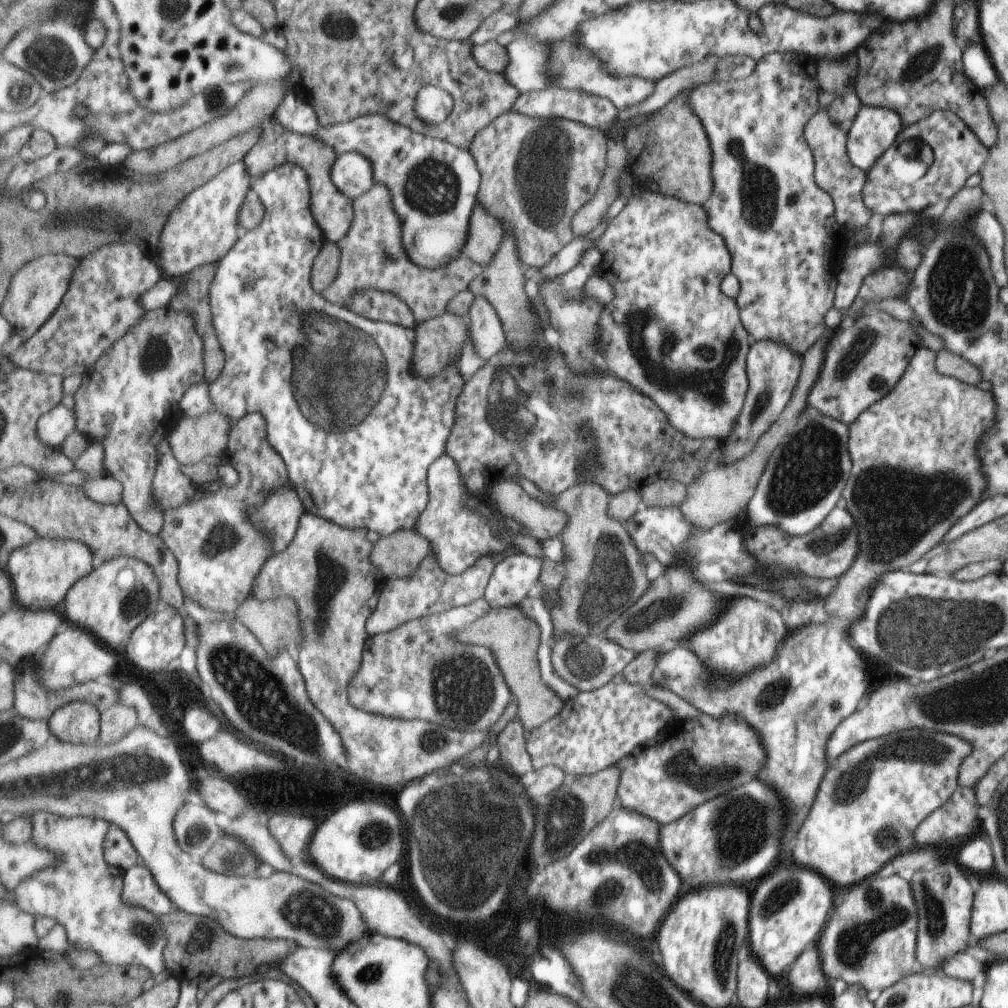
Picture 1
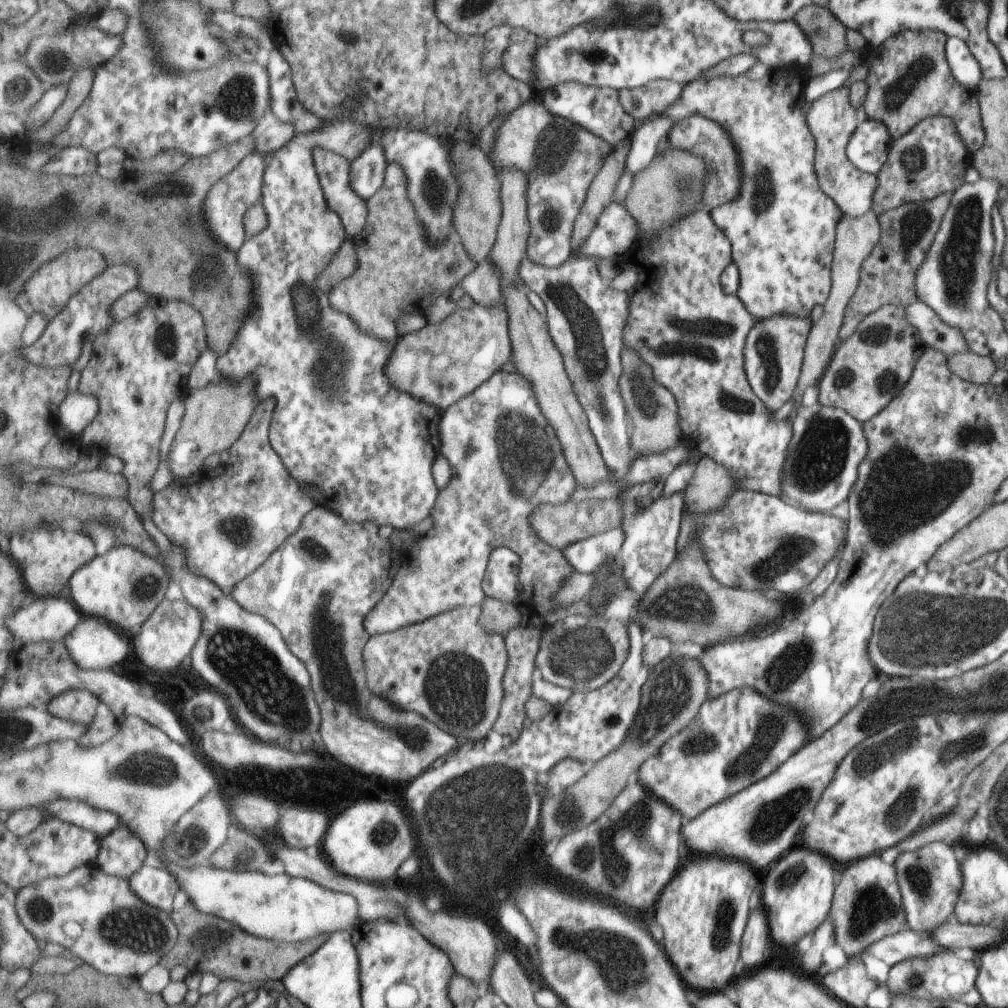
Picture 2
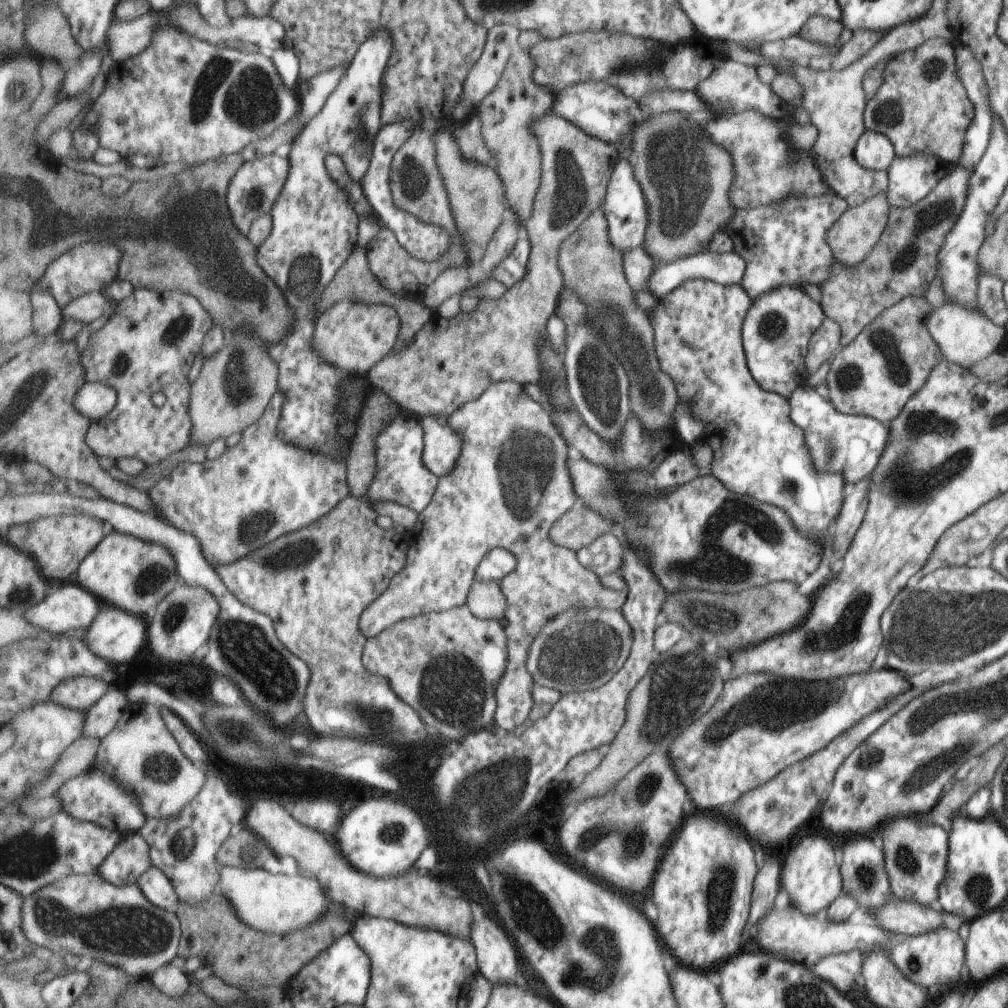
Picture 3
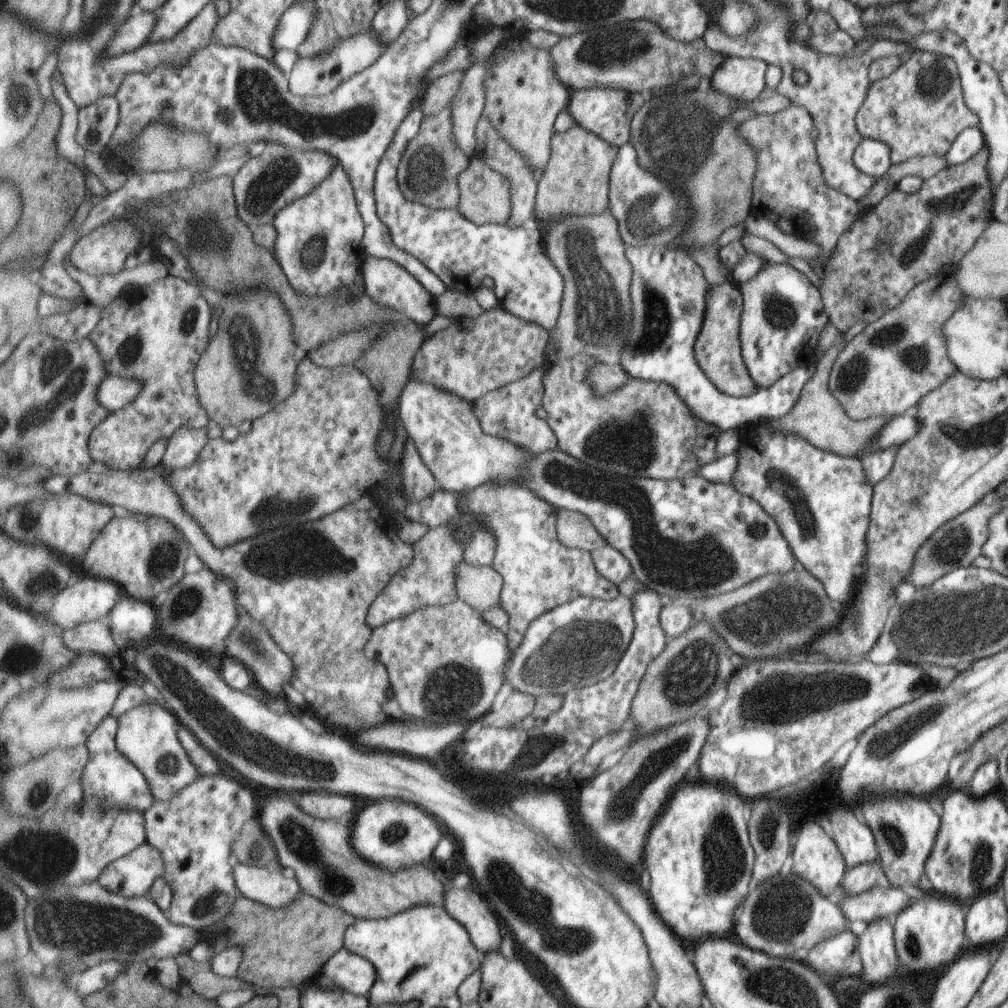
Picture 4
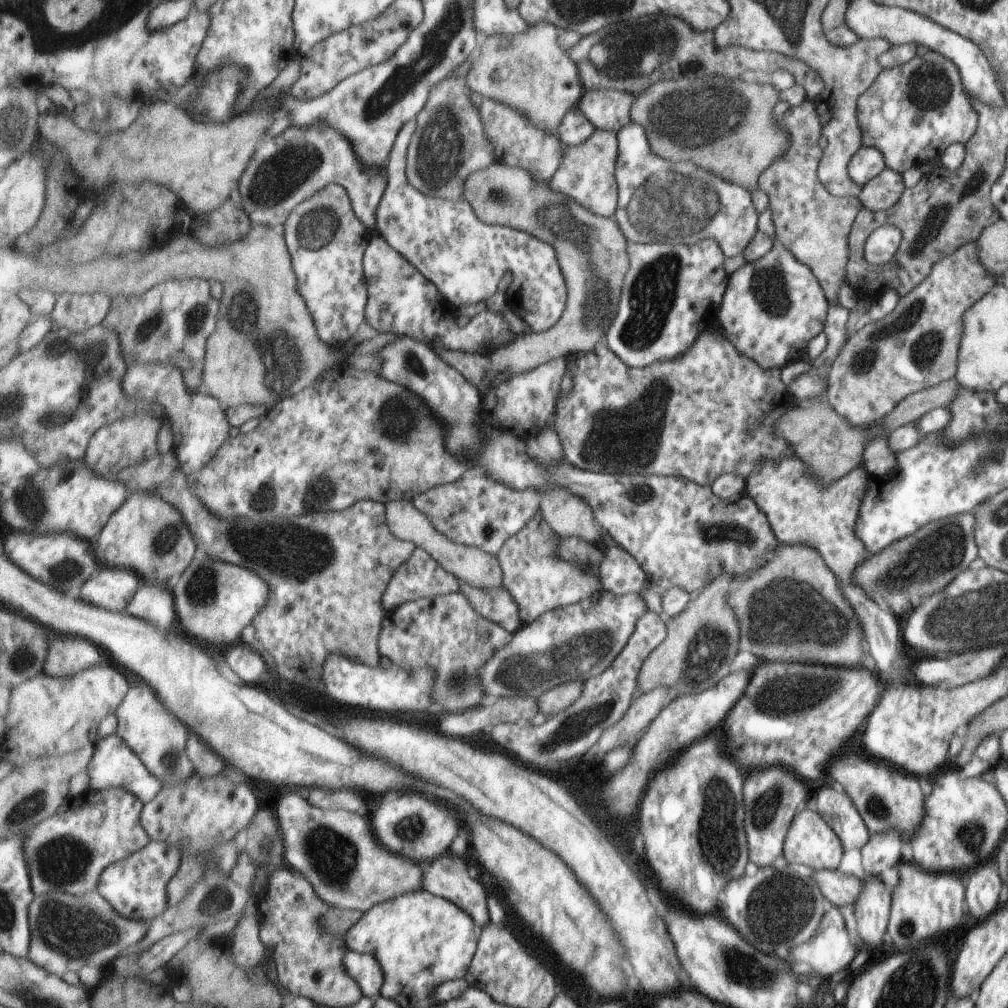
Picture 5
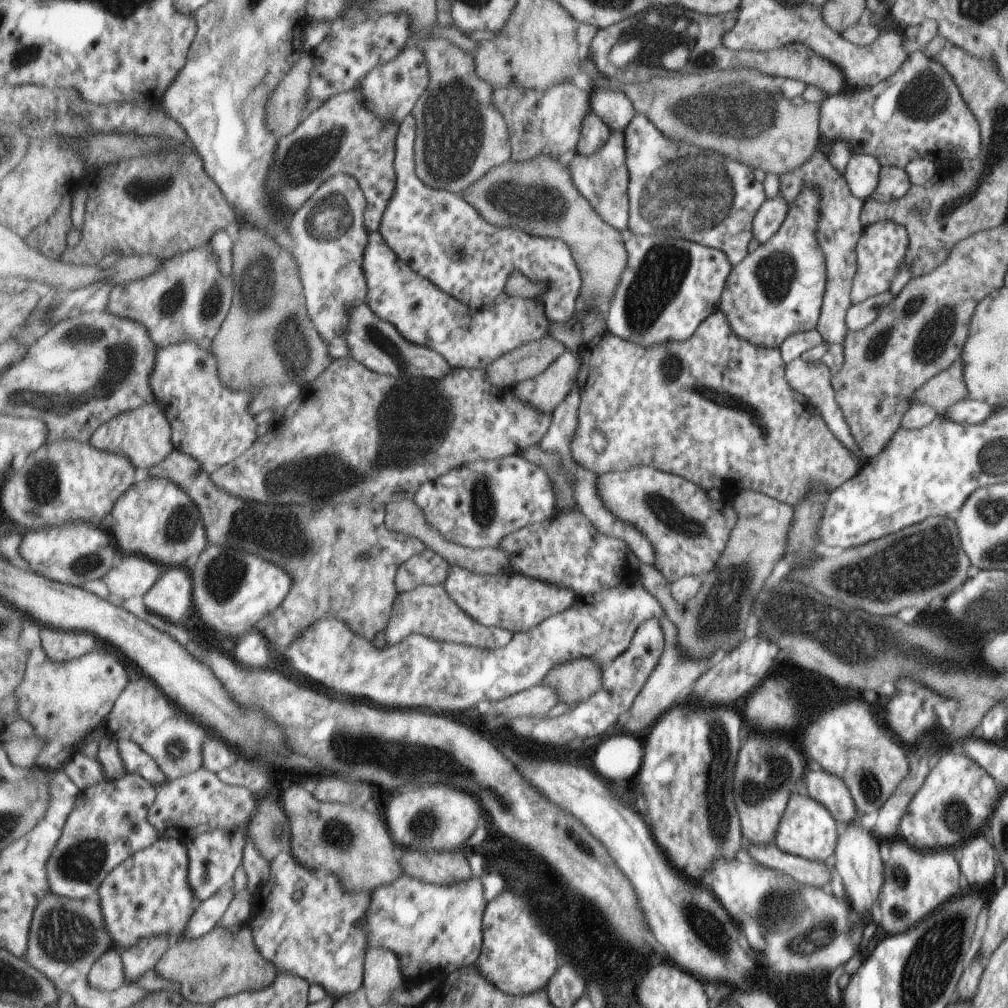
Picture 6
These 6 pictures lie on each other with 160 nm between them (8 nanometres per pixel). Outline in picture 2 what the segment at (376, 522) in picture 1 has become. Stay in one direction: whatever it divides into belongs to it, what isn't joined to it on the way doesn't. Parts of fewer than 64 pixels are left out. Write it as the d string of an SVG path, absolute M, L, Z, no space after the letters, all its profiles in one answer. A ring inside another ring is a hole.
M349 118L343 120L321 120L323 124L319 130L315 132L307 132L307 134L297 134L289 144L285 145L275 156L268 161L265 182L263 184L262 204L266 209L269 226L257 234L254 238L247 239L243 247L238 251L237 260L239 267L245 272L251 272L253 276L253 284L255 284L255 292L253 292L253 302L255 308L251 308L249 316L245 318L241 330L237 333L237 340L233 342L229 352L218 358L217 366L220 370L218 377L225 378L229 382L243 382L243 380L255 380L255 394L263 403L265 400L273 400L275 408L273 410L272 424L270 430L270 442L272 448L279 454L279 457L286 464L289 473L303 488L307 488L307 494L315 500L320 506L331 508L335 514L343 516L347 522L375 522L380 526L391 526L396 531L408 531L415 526L417 522L431 517L434 512L435 504L438 503L440 494L439 486L435 481L434 465L441 453L442 438L439 426L442 424L443 413L437 406L427 404L425 400L417 400L411 394L405 394L401 390L397 390L391 380L385 374L385 366L389 364L393 352L397 351L397 345L381 340L377 336L369 336L365 334L359 324L347 316L345 312L339 312L337 308L333 308L331 304L331 296L327 292L322 292L317 288L315 279L323 269L333 262L335 256L339 254L343 246L343 242L347 239L347 230L345 224L341 220L341 216L334 212L327 203L325 192L315 168L314 152L315 148L323 148L341 154L350 162L357 160L369 146L373 145L373 127L369 124L359 124L353 122Z

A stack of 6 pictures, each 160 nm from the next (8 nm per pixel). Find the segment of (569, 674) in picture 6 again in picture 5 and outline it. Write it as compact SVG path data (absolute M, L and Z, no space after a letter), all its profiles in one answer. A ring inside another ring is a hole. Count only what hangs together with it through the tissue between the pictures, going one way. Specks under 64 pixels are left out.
M571 681L571 684L559 685L538 697L540 712L545 716L552 716L567 710L584 693L585 681Z

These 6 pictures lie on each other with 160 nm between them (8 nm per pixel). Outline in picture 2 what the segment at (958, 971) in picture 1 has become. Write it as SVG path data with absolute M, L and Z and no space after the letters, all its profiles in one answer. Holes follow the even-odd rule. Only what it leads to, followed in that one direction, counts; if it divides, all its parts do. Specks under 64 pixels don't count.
M907 925L902 931L891 936L875 940L865 948L860 956L865 968L865 976L874 986L883 986L887 980L889 968L897 962L913 958L931 958L939 954L943 947L933 942L923 932L915 932Z

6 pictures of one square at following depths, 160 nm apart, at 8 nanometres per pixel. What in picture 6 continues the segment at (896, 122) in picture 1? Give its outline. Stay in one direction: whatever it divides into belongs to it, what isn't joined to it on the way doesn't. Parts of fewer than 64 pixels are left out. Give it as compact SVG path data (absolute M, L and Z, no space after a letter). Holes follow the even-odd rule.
M855 153L855 156L850 156L842 177L845 179L852 195L855 195L865 204L869 202L874 188L877 187L879 174L879 164L877 164L873 155Z

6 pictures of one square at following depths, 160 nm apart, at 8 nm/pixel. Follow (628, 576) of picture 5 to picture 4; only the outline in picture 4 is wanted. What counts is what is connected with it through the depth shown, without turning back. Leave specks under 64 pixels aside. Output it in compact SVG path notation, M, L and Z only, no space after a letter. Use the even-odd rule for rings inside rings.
M604 543L591 554L598 571L617 586L634 572L632 564L613 545Z

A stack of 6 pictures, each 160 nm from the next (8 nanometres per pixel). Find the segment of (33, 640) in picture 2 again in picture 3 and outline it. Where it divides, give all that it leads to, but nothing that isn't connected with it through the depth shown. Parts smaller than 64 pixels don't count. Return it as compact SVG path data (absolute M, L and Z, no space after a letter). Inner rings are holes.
M53 582L52 584L53 586L50 585L46 599L42 600L37 606L30 608L25 614L25 618L32 625L39 626L43 632L51 636L69 635L79 629L90 627L101 611L99 610L101 602L97 600L99 597L76 583Z

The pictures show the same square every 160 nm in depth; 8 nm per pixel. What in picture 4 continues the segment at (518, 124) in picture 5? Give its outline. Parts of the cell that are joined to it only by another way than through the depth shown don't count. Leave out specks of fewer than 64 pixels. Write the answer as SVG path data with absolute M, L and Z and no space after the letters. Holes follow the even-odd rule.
M485 115L481 117L481 122L479 122L477 138L479 138L479 142L481 142L481 144L479 144L479 150L476 150L477 156L481 157L481 160L483 160L485 164L488 164L497 172L502 173L503 176L506 176L511 181L512 211L507 226L509 228L519 228L532 225L536 216L535 207L540 174L534 172L534 169L526 163L526 158L523 158L523 155L517 152L498 133L498 129L491 124L491 119Z

